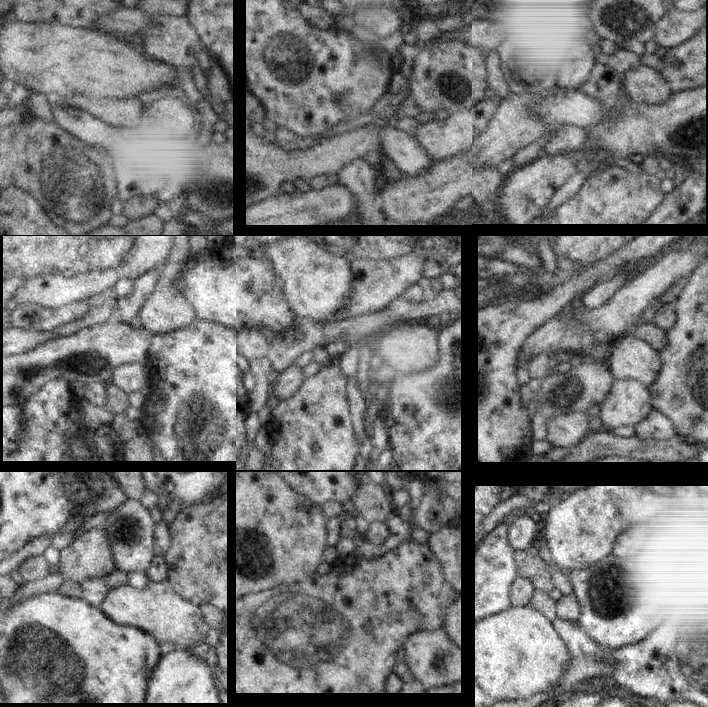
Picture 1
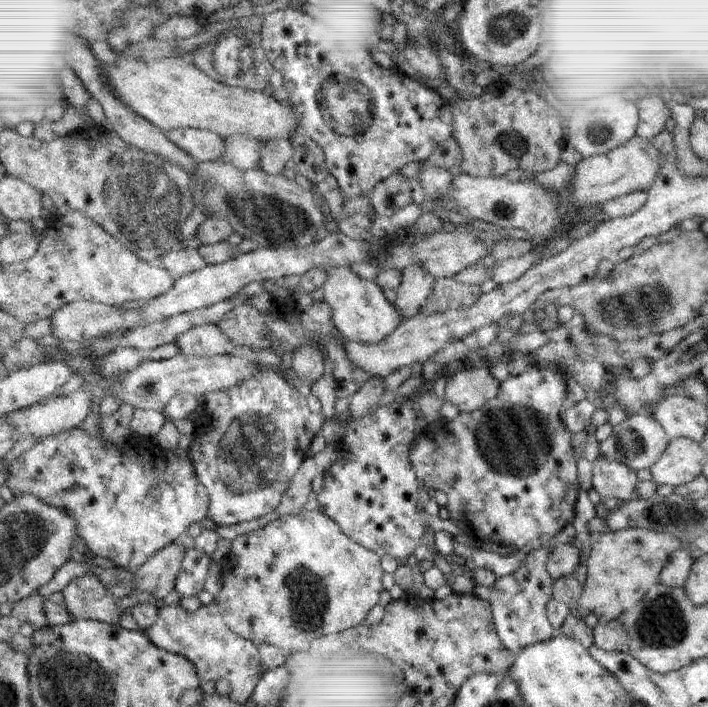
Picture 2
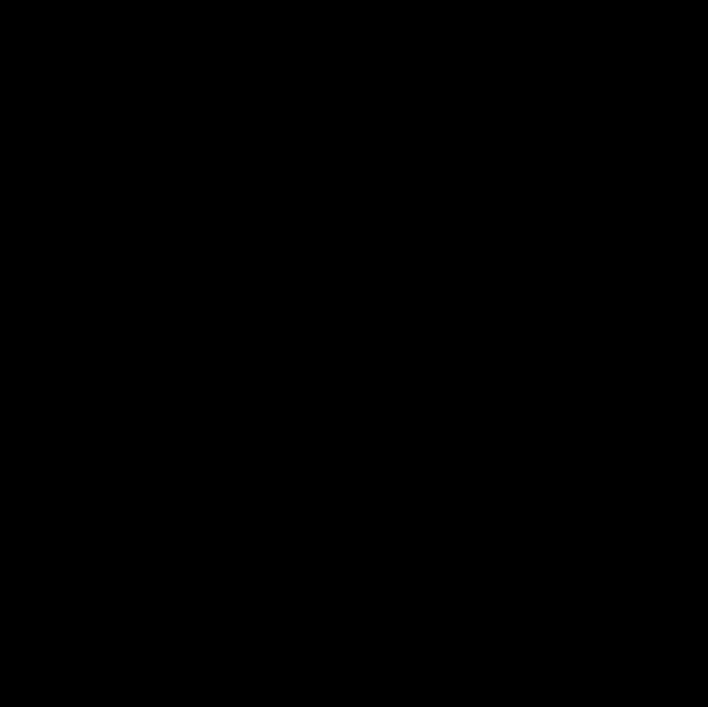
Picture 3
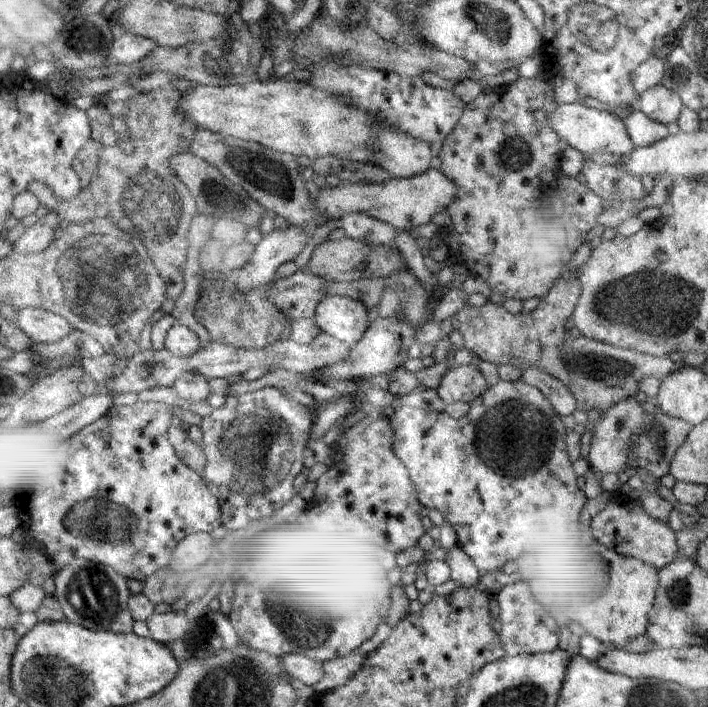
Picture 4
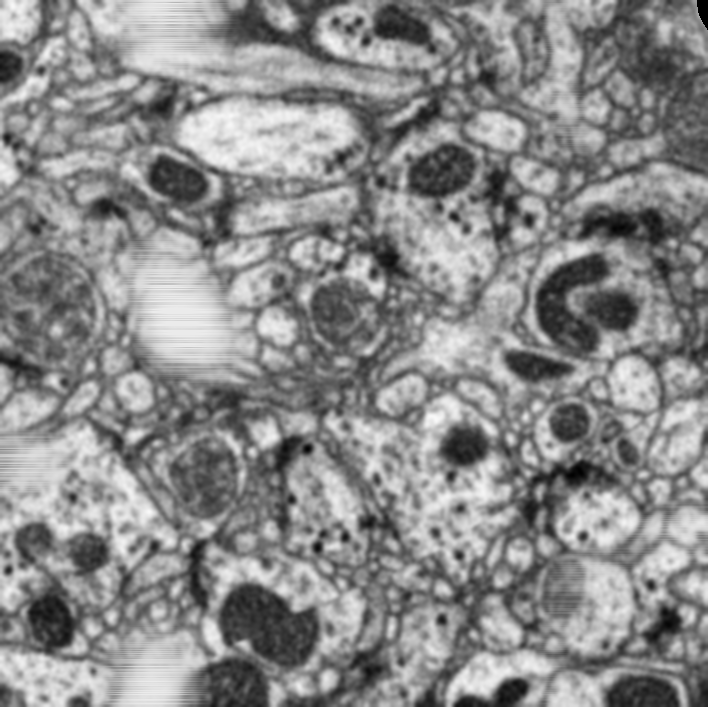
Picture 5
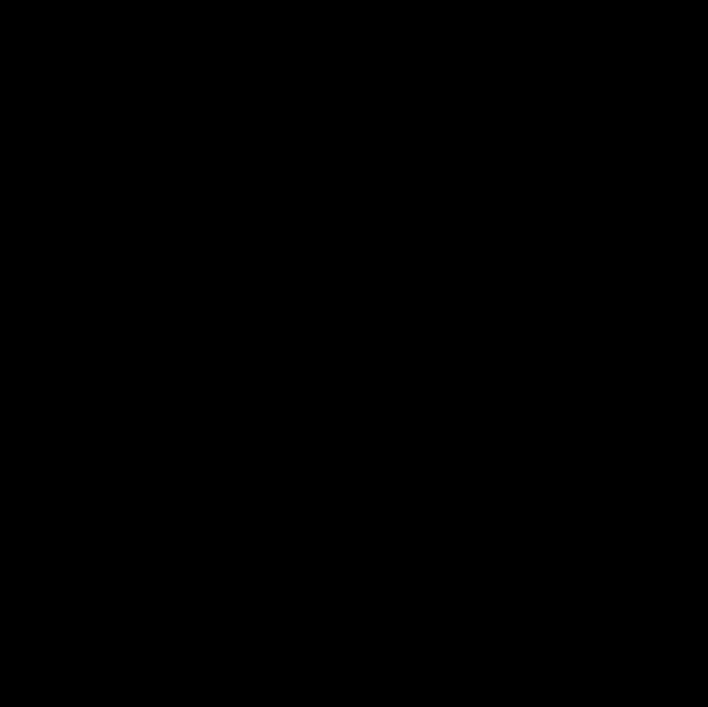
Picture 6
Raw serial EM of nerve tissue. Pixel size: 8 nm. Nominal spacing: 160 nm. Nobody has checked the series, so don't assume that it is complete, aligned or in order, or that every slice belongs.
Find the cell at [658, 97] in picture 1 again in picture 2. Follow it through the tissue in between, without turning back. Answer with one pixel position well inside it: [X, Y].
[703, 137]

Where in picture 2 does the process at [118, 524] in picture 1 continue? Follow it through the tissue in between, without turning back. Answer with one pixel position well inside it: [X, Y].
[196, 567]

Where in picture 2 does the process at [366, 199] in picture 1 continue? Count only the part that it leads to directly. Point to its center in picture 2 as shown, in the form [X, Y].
[417, 284]

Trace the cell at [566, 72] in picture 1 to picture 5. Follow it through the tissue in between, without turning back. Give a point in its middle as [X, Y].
[595, 107]

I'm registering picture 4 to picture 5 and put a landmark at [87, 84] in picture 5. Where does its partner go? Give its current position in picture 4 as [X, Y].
[155, 62]

